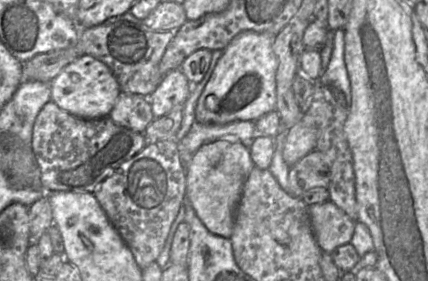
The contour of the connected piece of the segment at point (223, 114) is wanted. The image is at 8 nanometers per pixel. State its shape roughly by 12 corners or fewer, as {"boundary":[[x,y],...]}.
{"boundary":[[275,36],[232,39],[198,99],[196,122],[276,110]]}

